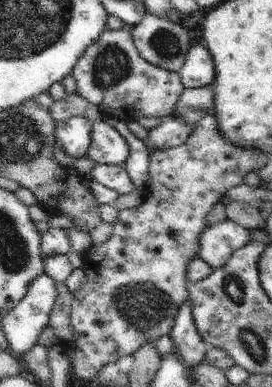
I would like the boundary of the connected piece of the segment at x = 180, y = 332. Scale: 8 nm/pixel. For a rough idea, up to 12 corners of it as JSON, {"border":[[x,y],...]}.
{"border":[[188,298],[169,332],[173,353],[188,369],[210,347],[200,338]]}

